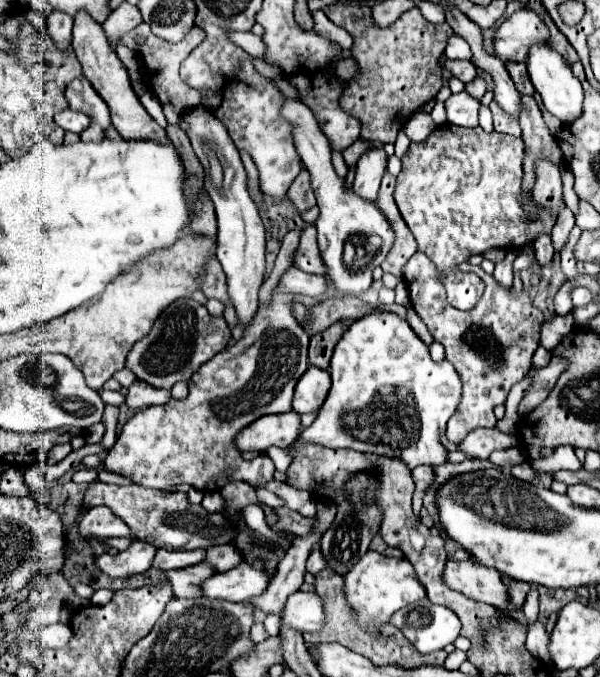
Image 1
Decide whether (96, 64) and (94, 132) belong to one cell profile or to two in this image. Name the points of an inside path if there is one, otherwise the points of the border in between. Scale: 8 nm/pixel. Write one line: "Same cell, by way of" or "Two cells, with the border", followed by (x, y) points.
Two cells, with the border (82, 75), (90, 81), (98, 95), (106, 101), (113, 126)

